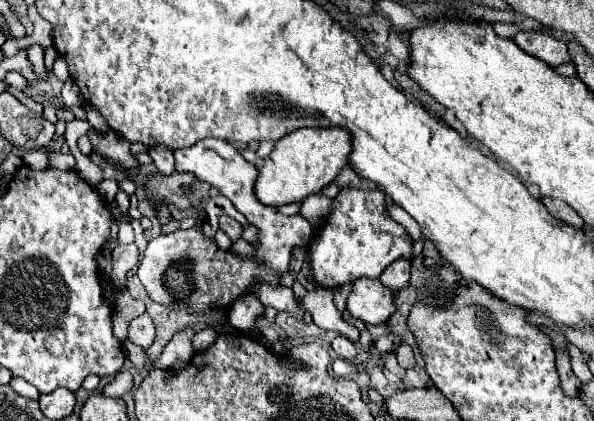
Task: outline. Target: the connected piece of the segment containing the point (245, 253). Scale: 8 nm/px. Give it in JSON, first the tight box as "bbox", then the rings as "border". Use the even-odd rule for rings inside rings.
{"bbox":[230,238,254,258],"border":[[[242,238],[233,243],[230,250],[237,253],[237,255],[241,255],[241,257],[251,258],[254,255],[253,247]]]}

